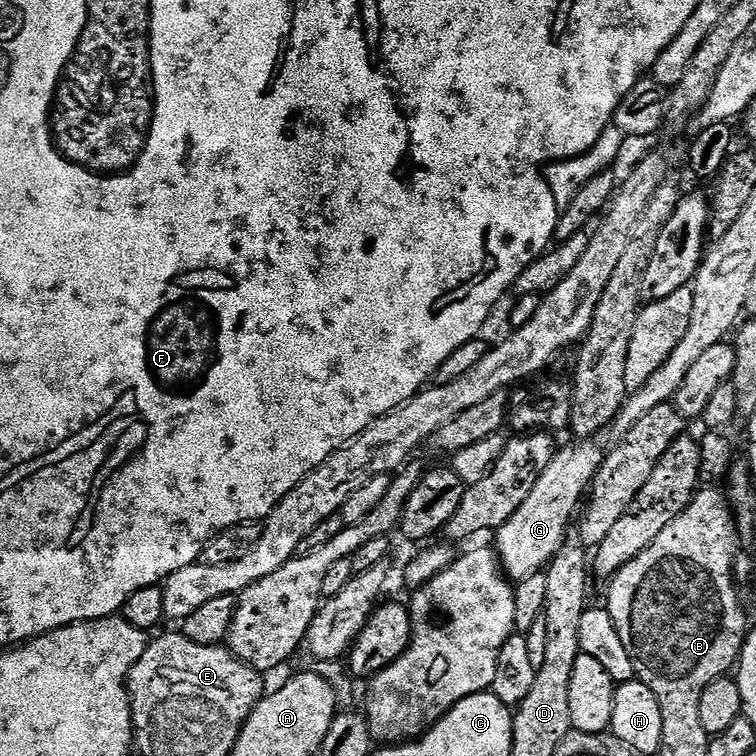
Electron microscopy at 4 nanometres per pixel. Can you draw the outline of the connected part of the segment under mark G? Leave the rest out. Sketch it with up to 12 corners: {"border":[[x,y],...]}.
{"border":[[557,450],[530,498],[496,529],[503,575],[545,571],[606,455]]}

